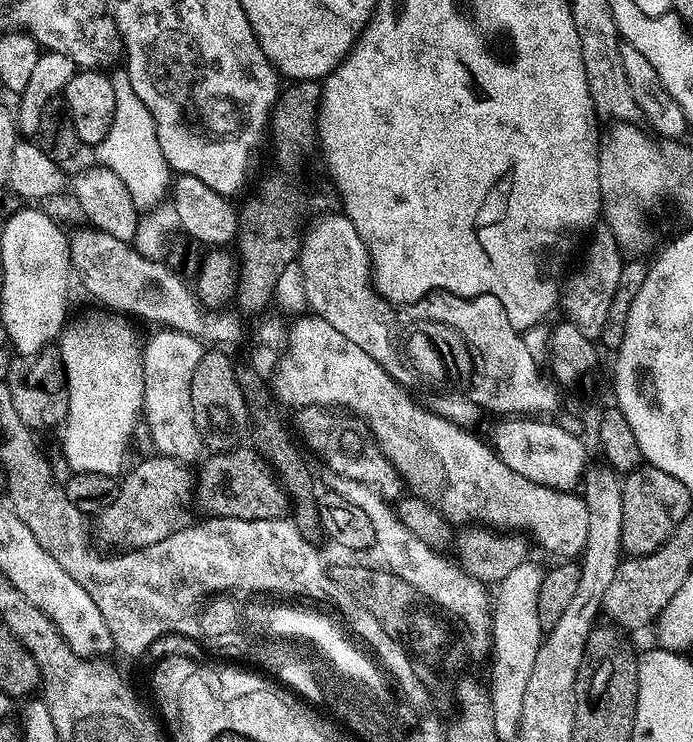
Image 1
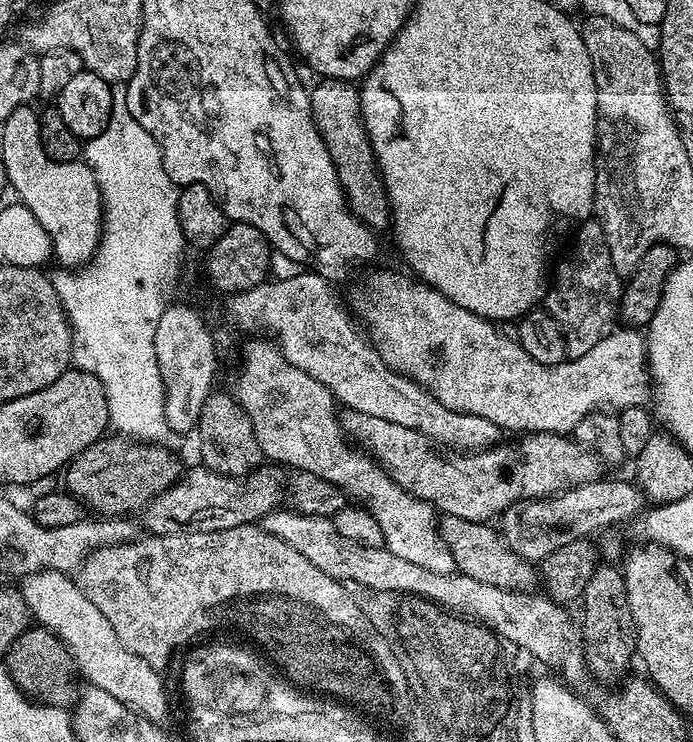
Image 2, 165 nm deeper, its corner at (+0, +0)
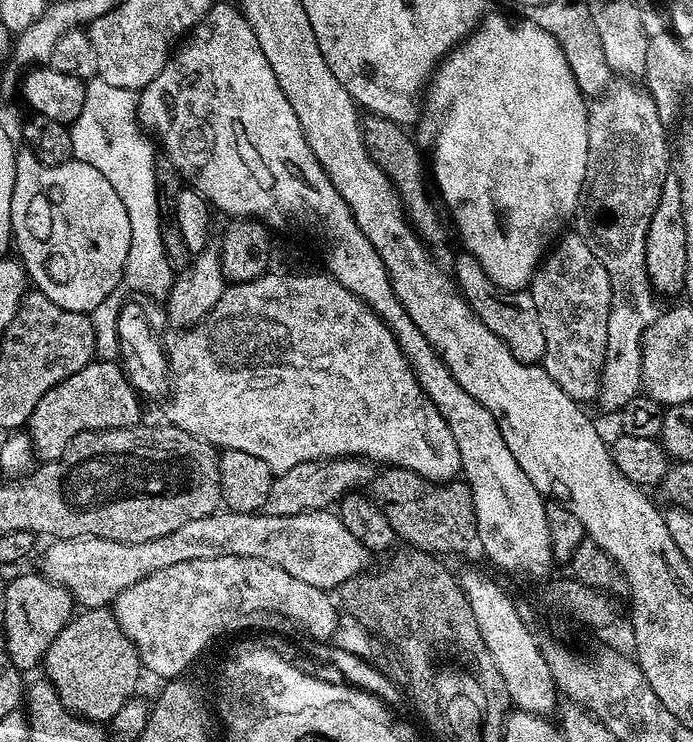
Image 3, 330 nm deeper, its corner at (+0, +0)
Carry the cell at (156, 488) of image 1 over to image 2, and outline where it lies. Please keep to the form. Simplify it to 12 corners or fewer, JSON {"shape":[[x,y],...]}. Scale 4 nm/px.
{"shape":[[203,466],[142,510],[154,536],[230,530],[281,507],[286,472]]}

